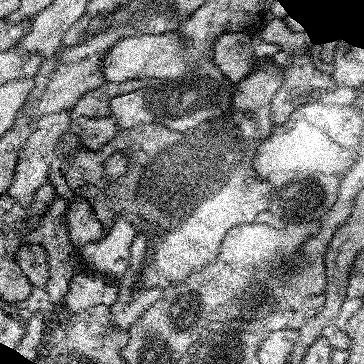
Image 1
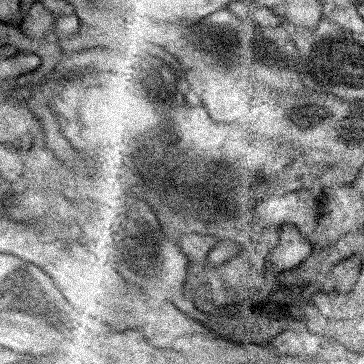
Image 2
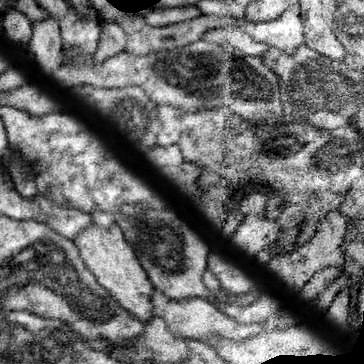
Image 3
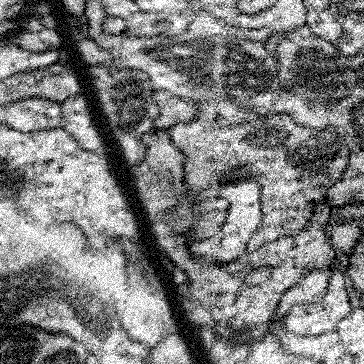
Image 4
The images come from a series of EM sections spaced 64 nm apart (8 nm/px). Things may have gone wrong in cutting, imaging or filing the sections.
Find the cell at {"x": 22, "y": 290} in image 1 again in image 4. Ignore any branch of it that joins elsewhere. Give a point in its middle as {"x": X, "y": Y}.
{"x": 308, "y": 318}

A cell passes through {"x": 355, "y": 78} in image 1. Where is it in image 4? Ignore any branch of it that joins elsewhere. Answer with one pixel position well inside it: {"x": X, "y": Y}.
{"x": 26, "y": 116}

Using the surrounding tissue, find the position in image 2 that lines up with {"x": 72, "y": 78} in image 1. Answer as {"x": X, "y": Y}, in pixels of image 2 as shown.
{"x": 132, "y": 304}

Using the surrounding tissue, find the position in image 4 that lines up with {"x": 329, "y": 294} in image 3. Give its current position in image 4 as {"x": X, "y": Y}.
{"x": 325, "y": 276}

